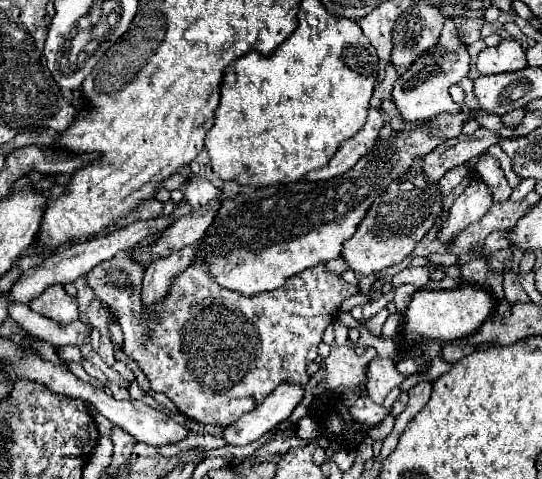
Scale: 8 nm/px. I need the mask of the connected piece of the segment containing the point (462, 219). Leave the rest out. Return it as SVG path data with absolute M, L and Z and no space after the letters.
M473 179L467 189L455 199L453 207L449 209L449 215L445 223L439 227L437 241L443 245L451 245L455 237L467 229L471 223L481 221L485 211L489 211L493 199L489 195L489 187L481 179Z

